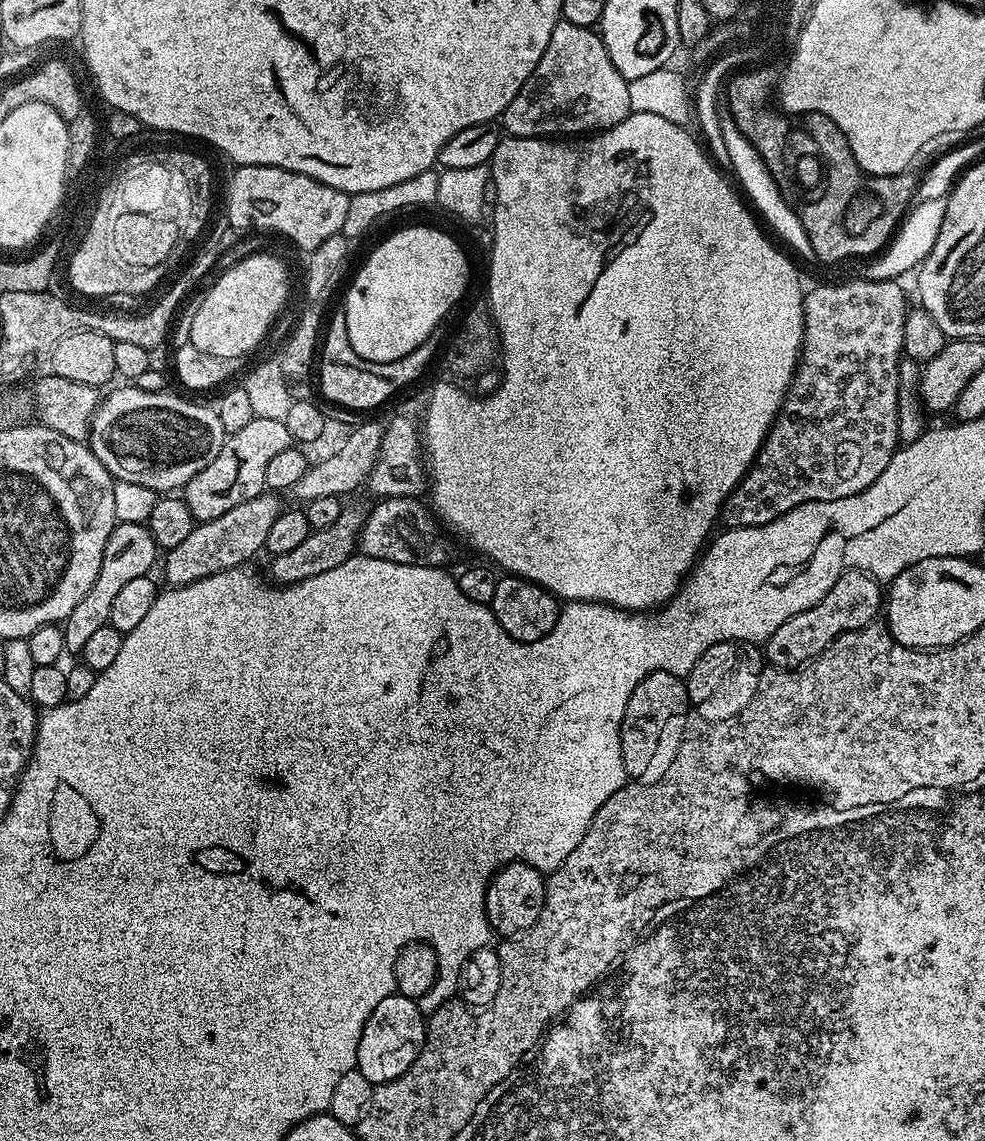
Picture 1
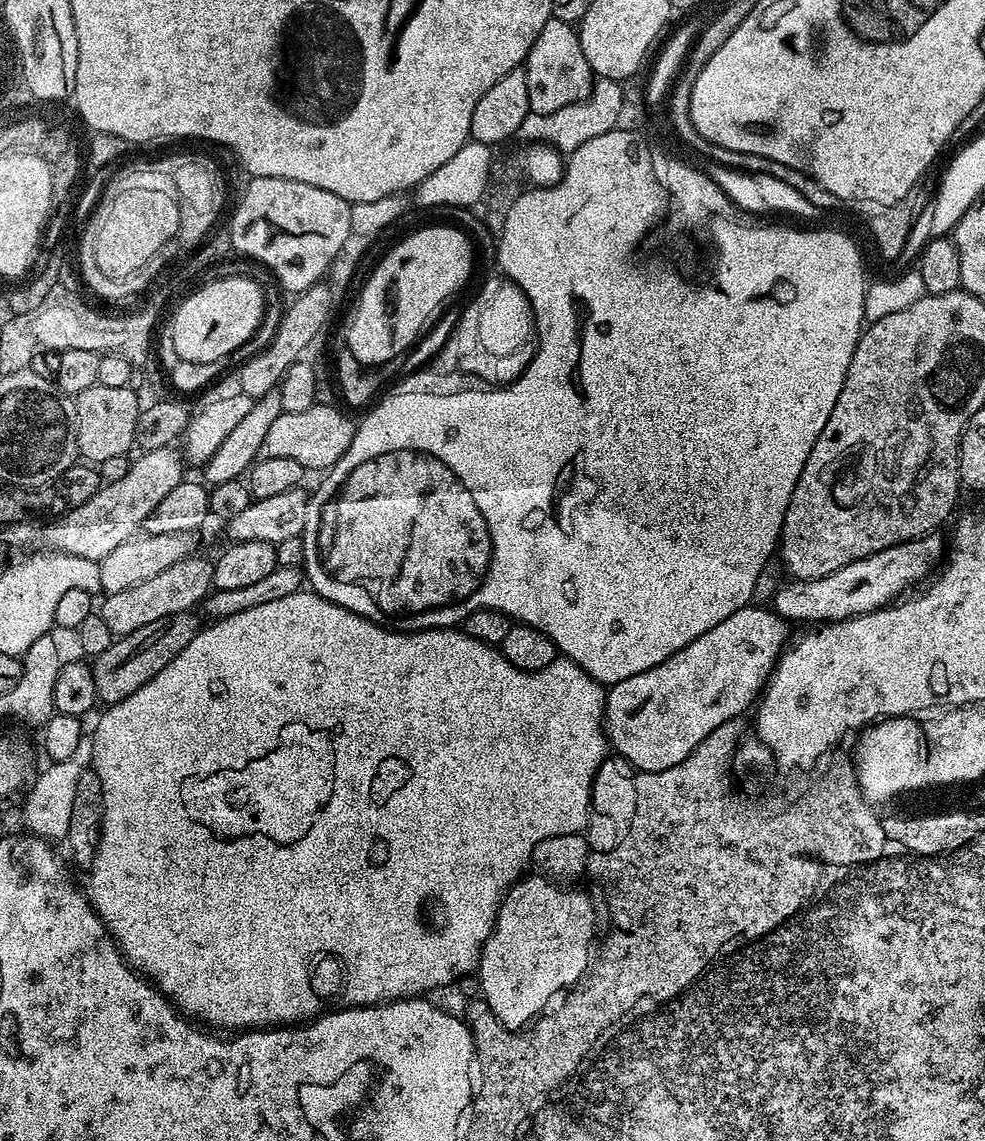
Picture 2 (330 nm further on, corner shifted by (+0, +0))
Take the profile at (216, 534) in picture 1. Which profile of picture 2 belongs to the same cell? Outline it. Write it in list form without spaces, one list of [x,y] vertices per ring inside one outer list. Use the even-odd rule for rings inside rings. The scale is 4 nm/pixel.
[[[193,554],[165,568],[162,574],[157,574],[154,578],[149,578],[137,585],[130,586],[129,589],[120,590],[118,593],[110,593],[103,597],[104,601],[99,601],[98,614],[110,626],[113,637],[119,638],[129,636],[134,630],[146,626],[146,622],[154,622],[158,618],[173,616],[179,612],[191,612],[203,601],[209,592],[213,591],[212,582],[213,561],[203,560],[200,554]]]

